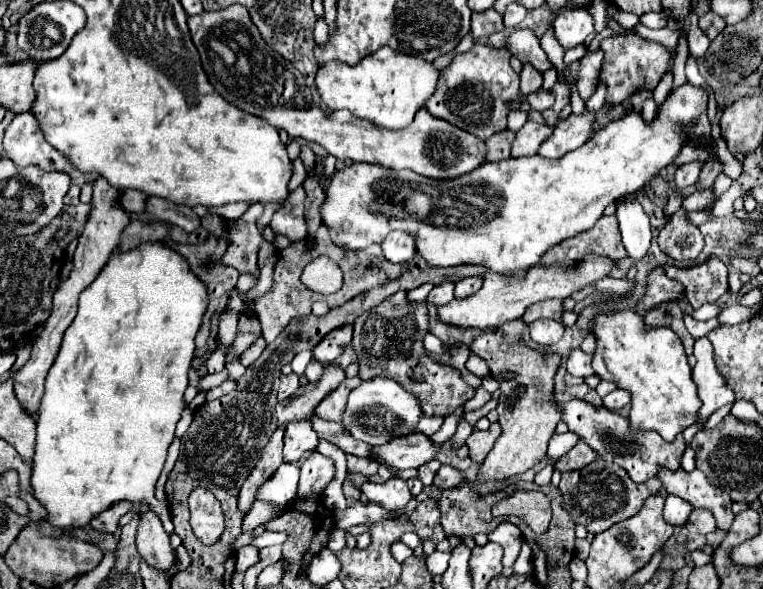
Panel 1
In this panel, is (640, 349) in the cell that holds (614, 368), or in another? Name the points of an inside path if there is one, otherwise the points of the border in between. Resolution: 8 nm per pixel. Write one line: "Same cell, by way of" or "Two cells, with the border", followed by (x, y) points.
Same cell, by way of (627, 361)

